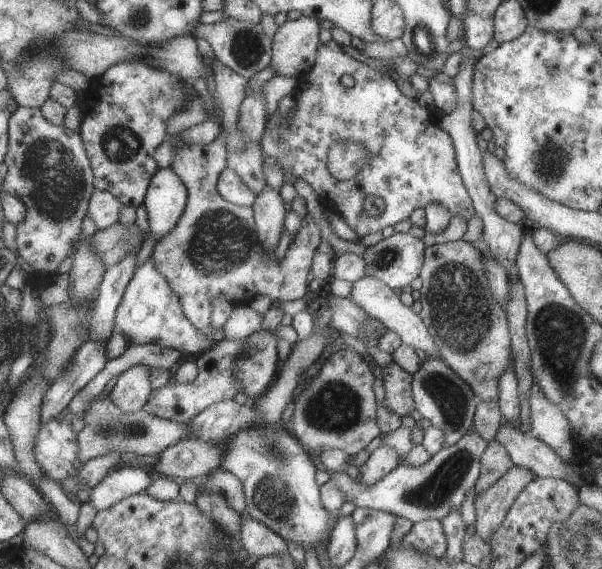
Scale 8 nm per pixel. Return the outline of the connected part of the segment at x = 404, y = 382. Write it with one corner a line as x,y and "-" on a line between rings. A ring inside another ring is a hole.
394,360
390,366
382,368
386,390
386,407
399,416
410,415
416,409
412,393
412,374
402,369

